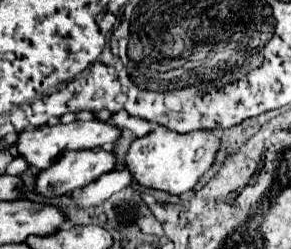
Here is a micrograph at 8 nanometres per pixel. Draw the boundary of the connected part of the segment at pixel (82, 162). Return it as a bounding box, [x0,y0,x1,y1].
[35,152,115,198]

